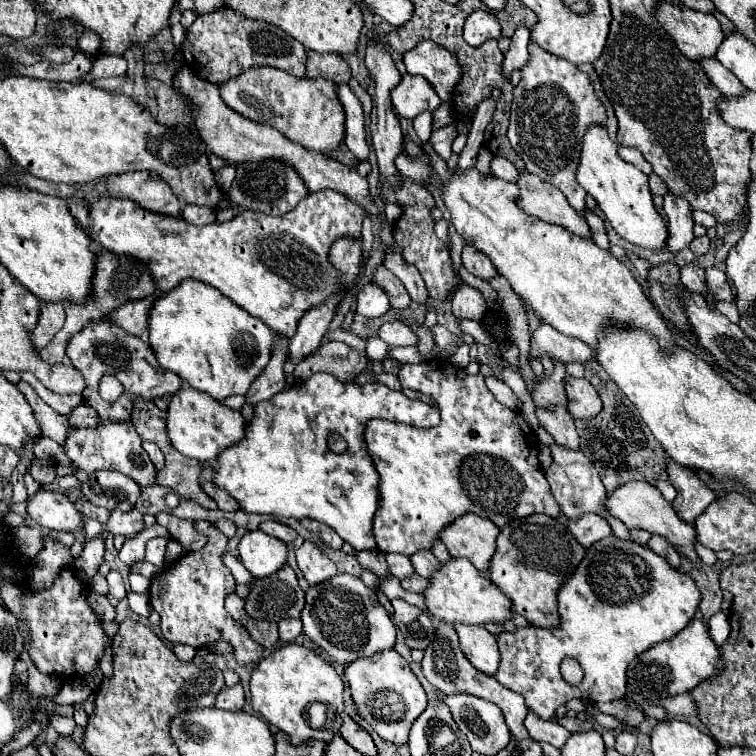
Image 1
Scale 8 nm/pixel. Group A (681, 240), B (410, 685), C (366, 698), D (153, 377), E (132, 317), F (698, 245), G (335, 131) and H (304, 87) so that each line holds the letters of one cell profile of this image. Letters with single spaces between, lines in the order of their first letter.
A
B C
D
E
F
G H

